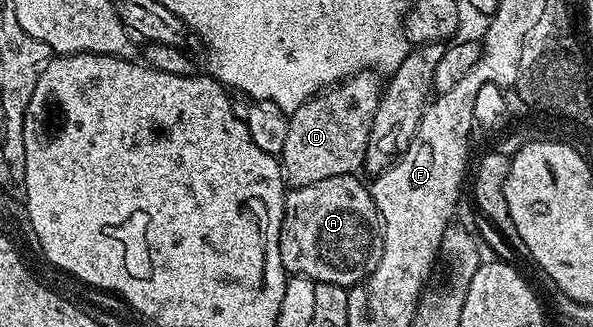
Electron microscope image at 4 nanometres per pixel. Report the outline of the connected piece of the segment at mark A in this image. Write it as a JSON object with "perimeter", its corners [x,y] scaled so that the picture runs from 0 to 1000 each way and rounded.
{"perimeter":[[[600,532],[556,538],[536,563],[491,572],[479,599],[479,670],[472,688],[476,807],[487,841],[592,881],[614,859],[641,789],[637,682],[641,651],[627,612],[627,584],[605,557]]]}

